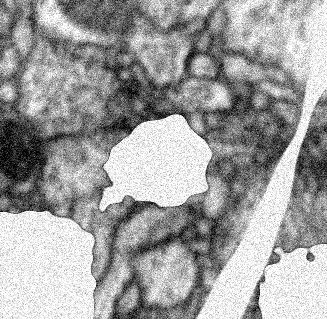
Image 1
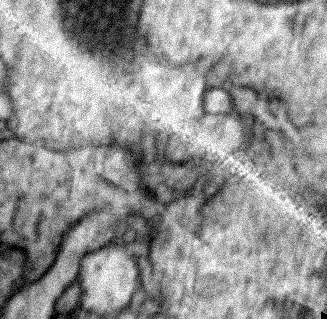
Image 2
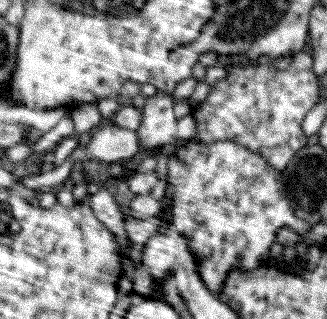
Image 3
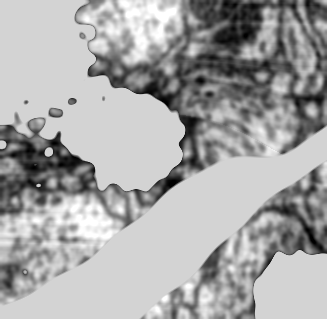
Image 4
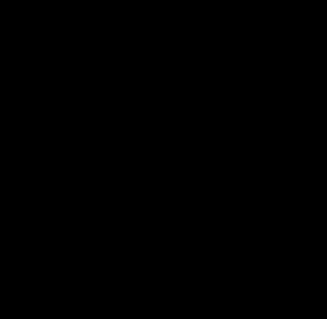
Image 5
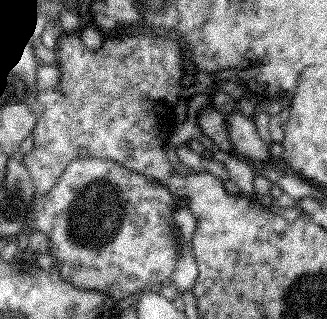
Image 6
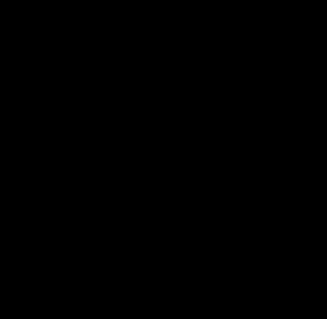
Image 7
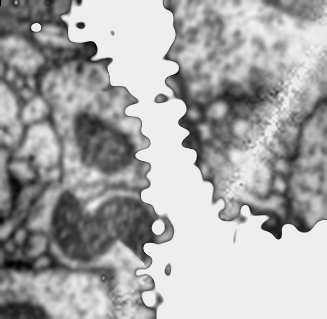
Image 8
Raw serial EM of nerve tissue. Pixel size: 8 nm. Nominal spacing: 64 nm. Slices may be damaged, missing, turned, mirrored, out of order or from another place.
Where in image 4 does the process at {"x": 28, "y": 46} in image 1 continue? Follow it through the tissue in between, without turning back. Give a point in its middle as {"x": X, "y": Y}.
{"x": 301, "y": 57}

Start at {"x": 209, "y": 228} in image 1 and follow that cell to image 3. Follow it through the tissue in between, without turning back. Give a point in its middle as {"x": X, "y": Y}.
{"x": 139, "y": 231}

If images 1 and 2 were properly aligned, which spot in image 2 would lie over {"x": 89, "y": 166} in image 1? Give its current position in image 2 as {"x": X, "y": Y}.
{"x": 39, "y": 168}

